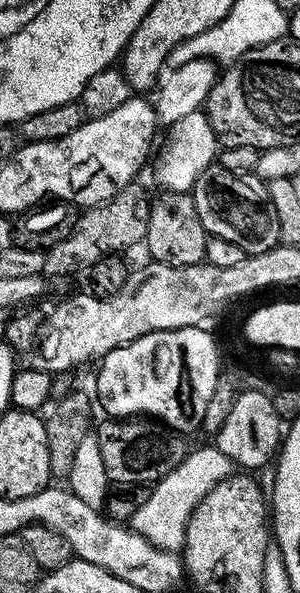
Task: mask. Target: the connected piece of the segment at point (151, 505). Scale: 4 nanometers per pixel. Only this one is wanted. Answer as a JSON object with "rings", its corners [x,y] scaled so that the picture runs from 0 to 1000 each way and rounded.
{"rings":[[[717,752],[640,754],[620,772],[503,823],[497,840],[463,852],[463,858],[437,872],[433,889],[510,921],[593,933],[623,906],[623,882],[643,860],[683,840],[683,833],[707,830],[773,796],[777,781]]]}

